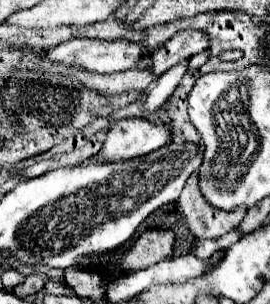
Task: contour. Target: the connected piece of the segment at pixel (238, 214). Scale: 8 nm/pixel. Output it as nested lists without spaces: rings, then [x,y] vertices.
[[[198,173],[190,175],[190,179],[186,181],[186,187],[180,195],[180,207],[192,235],[198,239],[218,239],[220,235],[236,229],[246,215],[246,207],[222,211],[206,203],[206,199],[200,193]]]

